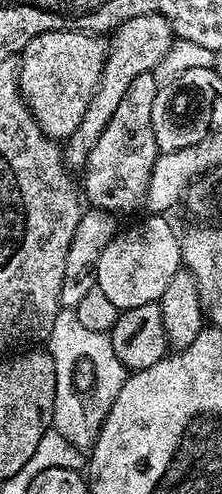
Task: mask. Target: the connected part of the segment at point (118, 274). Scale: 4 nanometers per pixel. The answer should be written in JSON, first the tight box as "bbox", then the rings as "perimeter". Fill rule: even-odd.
{"bbox":[96,214,183,310],"perimeter":[[[150,214],[147,217],[147,220],[142,220],[123,232],[121,229],[112,237],[108,246],[104,246],[96,265],[97,288],[104,290],[105,296],[119,310],[159,303],[172,274],[183,267],[179,233],[174,233],[174,228],[166,221],[165,215]]]}

